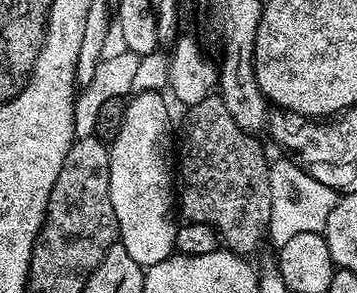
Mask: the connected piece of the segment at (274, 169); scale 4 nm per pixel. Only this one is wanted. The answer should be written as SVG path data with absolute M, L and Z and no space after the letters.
M288 157L275 159L269 164L271 219L268 224L269 240L279 247L291 237L304 232L323 232L325 221L337 205L340 195L300 168Z

